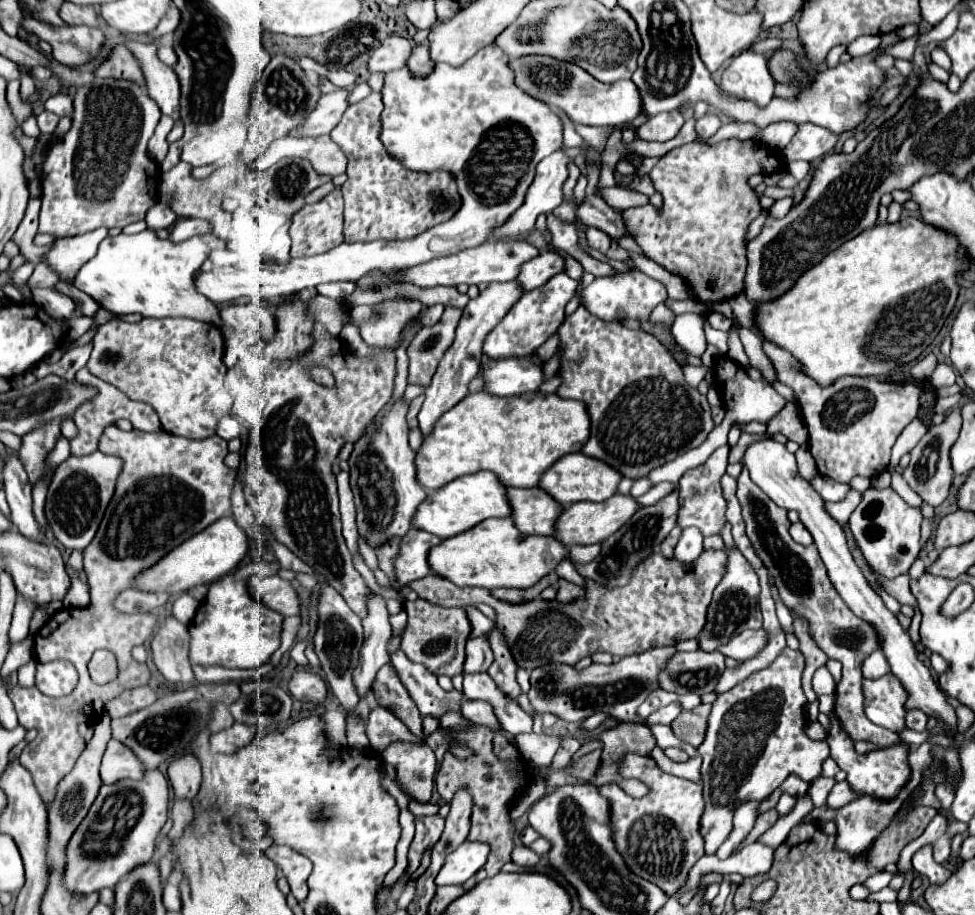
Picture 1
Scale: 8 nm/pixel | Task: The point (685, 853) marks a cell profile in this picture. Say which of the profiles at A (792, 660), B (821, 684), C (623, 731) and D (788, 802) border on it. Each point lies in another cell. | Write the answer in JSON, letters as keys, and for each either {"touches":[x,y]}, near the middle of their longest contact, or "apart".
{"A":{"touches":[700,818]},"B":"apart","C":{"touches":[626,755]},"D":"apart"}

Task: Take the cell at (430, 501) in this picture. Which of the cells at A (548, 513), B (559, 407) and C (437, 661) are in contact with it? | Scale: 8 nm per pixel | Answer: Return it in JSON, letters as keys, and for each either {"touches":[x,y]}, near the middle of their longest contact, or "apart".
{"A":{"touches":[507,502]},"B":{"touches":[471,473]},"C":"apart"}

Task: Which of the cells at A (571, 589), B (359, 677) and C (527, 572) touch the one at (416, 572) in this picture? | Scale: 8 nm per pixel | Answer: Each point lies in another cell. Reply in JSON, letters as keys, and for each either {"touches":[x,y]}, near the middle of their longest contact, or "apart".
{"A":"apart","B":"apart","C":{"touches":[427,556]}}

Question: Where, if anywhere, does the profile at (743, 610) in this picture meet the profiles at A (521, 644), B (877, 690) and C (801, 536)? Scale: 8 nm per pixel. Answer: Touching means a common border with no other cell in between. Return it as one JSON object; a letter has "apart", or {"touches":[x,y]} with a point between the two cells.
{"A":{"touches":[713,592]},"B":"apart","C":"apart"}

